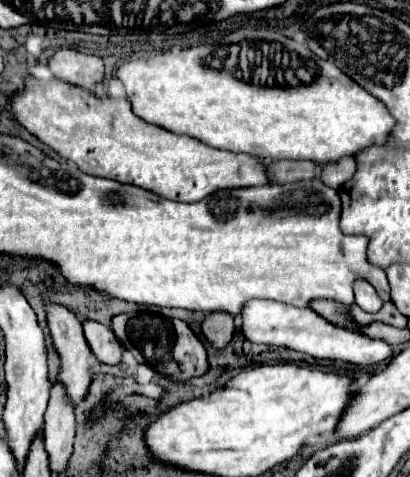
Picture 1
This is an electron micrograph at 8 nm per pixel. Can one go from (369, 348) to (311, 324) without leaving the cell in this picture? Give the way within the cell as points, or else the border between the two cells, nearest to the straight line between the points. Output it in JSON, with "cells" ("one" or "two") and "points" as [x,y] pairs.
{"cells":"one","points":[[339,346]]}

